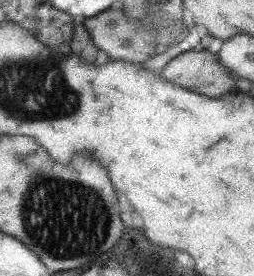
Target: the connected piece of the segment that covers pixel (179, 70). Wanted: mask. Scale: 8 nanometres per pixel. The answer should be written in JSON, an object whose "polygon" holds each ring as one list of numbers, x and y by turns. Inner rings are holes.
{"polygon":[[206,49,198,52,187,50,176,55,159,70,158,75,162,79,168,79,170,83,176,83,178,87,189,88,190,91,200,92,211,98,219,98,223,93,232,93,230,89,236,87,235,79,228,77,227,74,224,75,224,67,219,63,217,55,206,51]]}

